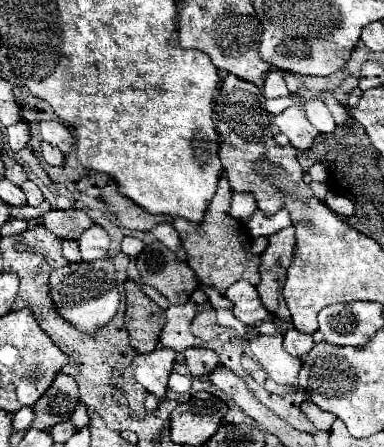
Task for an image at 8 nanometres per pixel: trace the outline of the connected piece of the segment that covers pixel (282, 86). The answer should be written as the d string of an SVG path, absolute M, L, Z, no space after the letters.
M272 69L264 75L264 87L262 87L264 97L276 99L276 97L288 97L290 91L286 89L286 83L282 79L282 73L278 69Z

